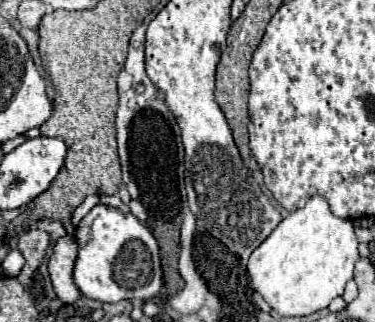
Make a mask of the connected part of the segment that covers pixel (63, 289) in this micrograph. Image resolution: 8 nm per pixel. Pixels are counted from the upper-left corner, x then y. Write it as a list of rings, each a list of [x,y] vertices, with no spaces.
[[[64,235],[54,243],[52,253],[48,257],[48,273],[52,287],[64,303],[74,303],[80,297],[80,291],[72,279],[76,255],[78,255],[76,241],[70,235]]]

